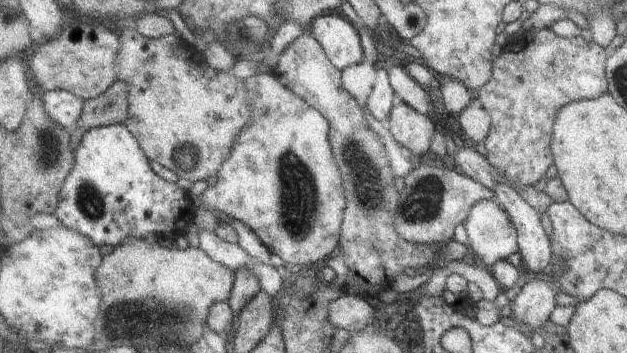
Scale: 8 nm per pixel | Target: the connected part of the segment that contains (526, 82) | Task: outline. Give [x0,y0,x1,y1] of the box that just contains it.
[478,28,607,190]

